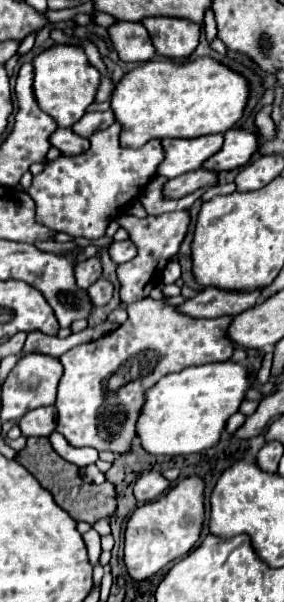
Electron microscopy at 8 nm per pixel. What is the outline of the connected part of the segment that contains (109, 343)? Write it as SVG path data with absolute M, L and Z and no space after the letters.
M143 299L131 303L127 307L129 319L113 333L73 347L71 351L63 353L59 359L63 363L63 377L57 391L57 431L73 445L73 447L93 447L97 451L111 451L117 455L125 455L131 451L131 445L137 437L137 419L139 409L143 409L145 393L155 385L161 377L181 371L189 365L203 365L213 361L227 361L233 355L235 345L227 337L227 329L233 321L231 315L215 317L215 319L195 319L181 311L175 305L167 305L165 299Z

